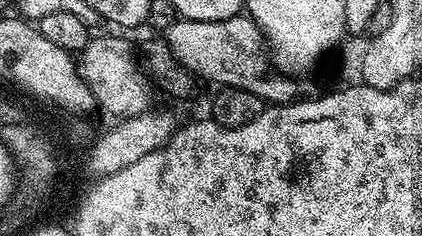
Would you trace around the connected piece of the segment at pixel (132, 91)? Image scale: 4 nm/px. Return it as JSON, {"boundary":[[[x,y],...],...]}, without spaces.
{"boundary":[[[100,35],[97,39],[96,36],[89,38],[84,50],[79,52],[78,66],[80,76],[86,81],[90,93],[96,99],[96,107],[108,115],[113,115],[113,120],[138,117],[153,106],[153,84],[142,70],[137,52],[136,55],[132,52],[131,45],[122,36]]]}

